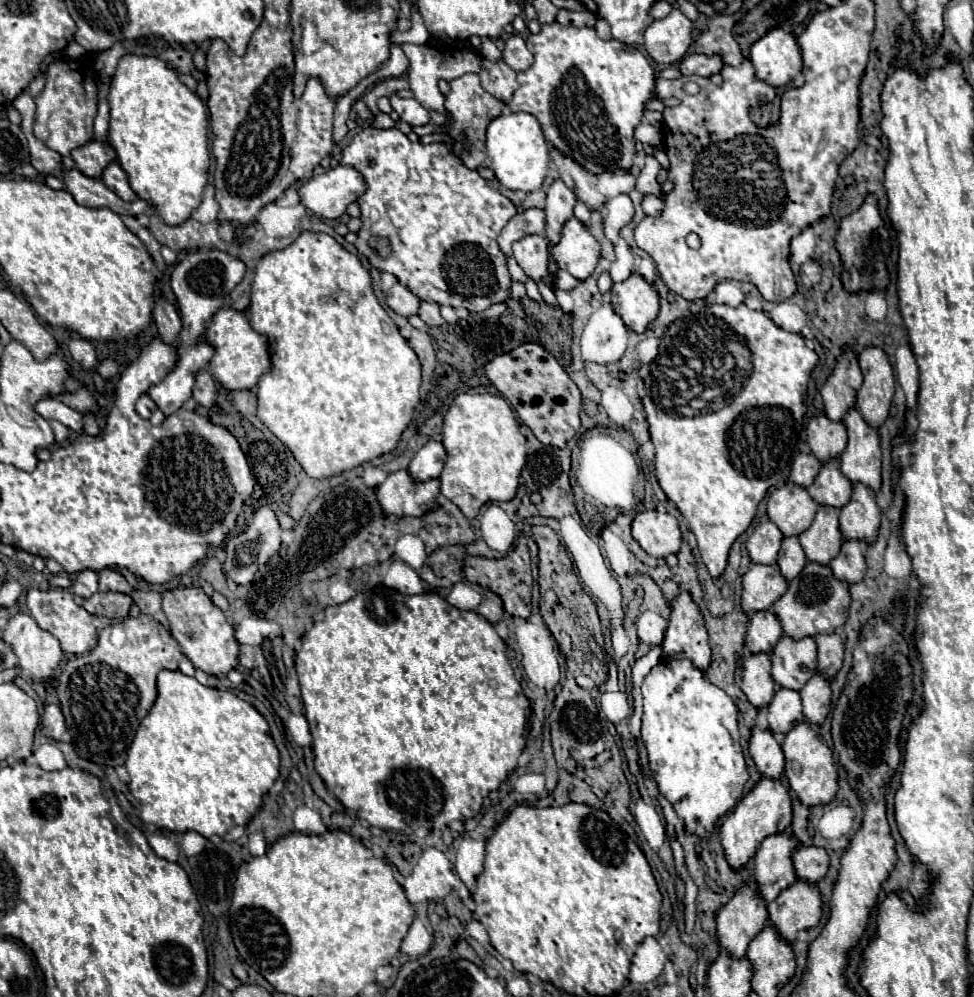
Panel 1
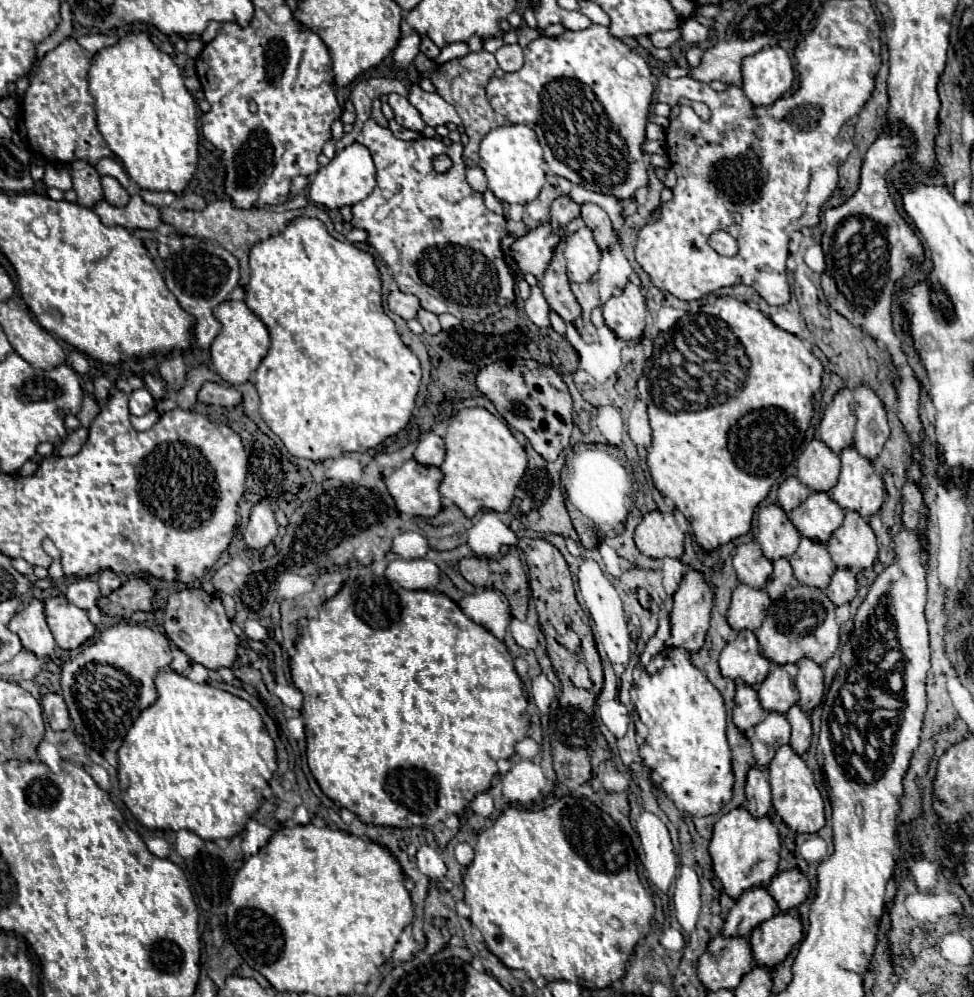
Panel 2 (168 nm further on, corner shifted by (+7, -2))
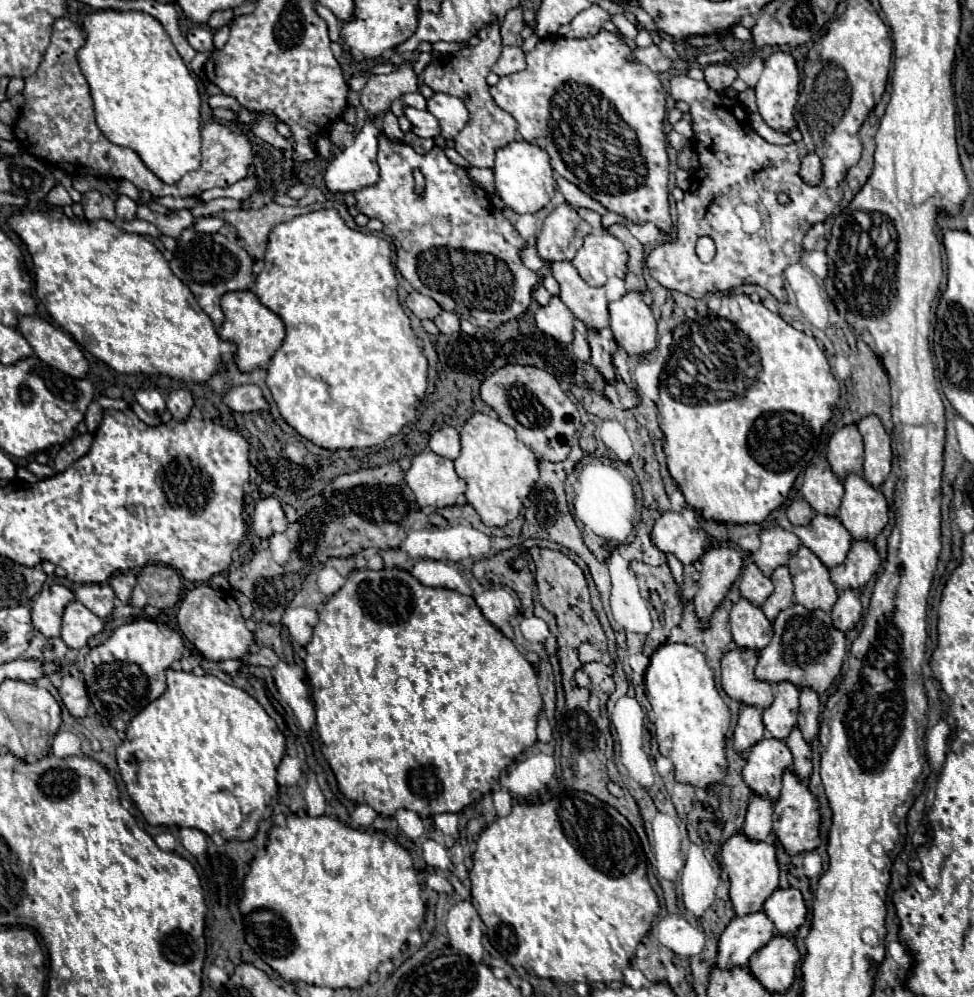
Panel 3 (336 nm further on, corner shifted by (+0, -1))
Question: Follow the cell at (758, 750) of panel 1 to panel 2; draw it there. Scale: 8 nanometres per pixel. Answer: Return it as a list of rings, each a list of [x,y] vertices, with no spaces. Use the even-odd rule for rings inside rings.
[[[752,766],[748,770],[748,782],[746,782],[746,810],[754,816],[768,814],[772,806],[772,788],[768,782],[766,770],[760,770],[758,766]]]

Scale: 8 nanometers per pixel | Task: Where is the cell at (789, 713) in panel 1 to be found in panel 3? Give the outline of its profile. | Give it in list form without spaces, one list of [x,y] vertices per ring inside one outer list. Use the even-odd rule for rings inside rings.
[[[765,737],[749,749],[747,765],[743,767],[743,781],[755,795],[775,803],[781,791],[781,777],[791,763],[793,759],[787,743]]]

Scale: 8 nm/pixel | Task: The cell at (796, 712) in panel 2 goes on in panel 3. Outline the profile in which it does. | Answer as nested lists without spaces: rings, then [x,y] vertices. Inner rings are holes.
[[[795,727],[793,733],[787,737],[787,747],[793,753],[793,773],[799,779],[805,779],[811,775],[811,749],[801,737],[801,731]]]

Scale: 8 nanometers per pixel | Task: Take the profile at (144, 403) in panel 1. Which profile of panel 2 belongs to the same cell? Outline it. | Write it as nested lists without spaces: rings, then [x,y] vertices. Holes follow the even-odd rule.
[[[134,390],[134,392],[130,392],[130,412],[134,416],[144,416],[150,410],[154,410],[154,406],[156,406],[156,402],[150,396],[148,390]]]

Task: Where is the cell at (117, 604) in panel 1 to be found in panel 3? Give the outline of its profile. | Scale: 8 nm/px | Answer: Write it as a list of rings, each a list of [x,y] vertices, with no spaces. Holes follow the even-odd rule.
[[[147,565],[137,575],[137,585],[133,589],[131,605],[135,607],[153,605],[165,609],[165,607],[175,607],[179,599],[181,599],[181,577],[173,567]]]

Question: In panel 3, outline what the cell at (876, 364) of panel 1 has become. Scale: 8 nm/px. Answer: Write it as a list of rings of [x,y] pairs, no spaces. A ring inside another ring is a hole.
[[[871,415],[859,421],[857,425],[863,445],[865,445],[865,465],[863,465],[863,479],[879,489],[891,471],[891,439],[881,425],[879,417]]]

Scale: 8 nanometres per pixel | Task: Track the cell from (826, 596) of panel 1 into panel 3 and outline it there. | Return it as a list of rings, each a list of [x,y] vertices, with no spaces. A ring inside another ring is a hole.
[[[793,605],[779,613],[775,619],[775,633],[771,643],[759,653],[759,663],[755,677],[765,683],[793,683],[799,691],[813,689],[815,693],[825,693],[835,677],[841,671],[843,657],[847,653],[845,635],[839,629],[833,629],[831,617],[825,611],[813,611]]]

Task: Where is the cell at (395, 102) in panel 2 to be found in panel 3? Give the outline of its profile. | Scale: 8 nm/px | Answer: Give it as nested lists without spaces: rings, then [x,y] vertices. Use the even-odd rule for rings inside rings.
[[[405,107],[405,117],[411,121],[413,133],[417,137],[435,139],[441,133],[439,121],[429,111],[419,111],[419,109],[413,109],[413,107]]]

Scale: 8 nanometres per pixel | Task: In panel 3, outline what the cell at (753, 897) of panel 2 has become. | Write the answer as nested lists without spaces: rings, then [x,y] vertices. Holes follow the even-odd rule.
[[[763,911],[749,917],[735,917],[723,931],[717,945],[717,969],[735,969],[745,967],[749,957],[765,947],[775,935],[773,923],[765,917]]]

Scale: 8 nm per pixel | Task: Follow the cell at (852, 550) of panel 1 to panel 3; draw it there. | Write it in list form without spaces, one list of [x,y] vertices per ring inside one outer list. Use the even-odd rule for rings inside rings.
[[[849,589],[839,595],[839,599],[831,611],[833,627],[847,633],[857,627],[857,623],[861,621],[861,613],[863,613],[863,609],[859,603],[859,595],[857,595],[857,591]]]

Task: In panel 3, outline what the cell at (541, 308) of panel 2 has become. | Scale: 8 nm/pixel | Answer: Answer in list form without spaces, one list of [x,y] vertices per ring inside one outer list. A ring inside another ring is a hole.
[[[553,297],[549,301],[549,305],[539,307],[539,311],[535,313],[535,321],[537,327],[551,335],[555,341],[569,345],[573,341],[573,313],[569,313],[569,309],[565,309],[565,303],[559,297]]]

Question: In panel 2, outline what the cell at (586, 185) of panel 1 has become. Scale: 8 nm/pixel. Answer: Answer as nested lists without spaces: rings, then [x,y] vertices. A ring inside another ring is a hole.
[[[582,204],[580,206],[580,218],[584,224],[592,230],[596,244],[606,250],[614,242],[614,230],[608,214],[598,204]]]

